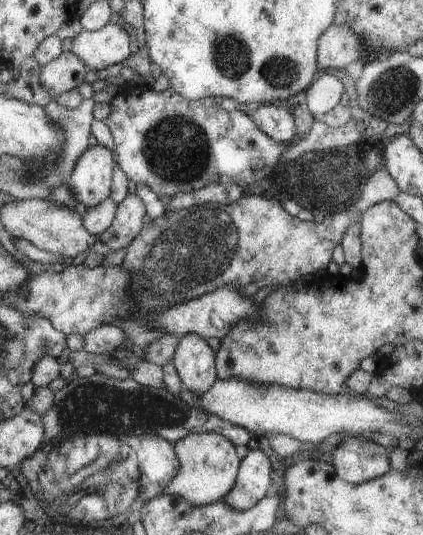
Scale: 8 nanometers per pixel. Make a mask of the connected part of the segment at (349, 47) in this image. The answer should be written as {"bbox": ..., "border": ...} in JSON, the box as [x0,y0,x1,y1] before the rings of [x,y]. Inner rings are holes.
{"bbox":[317,23,363,69],"border":[[[333,23],[321,34],[317,64],[320,69],[345,69],[353,61],[363,60],[363,37],[355,35],[349,25]]]}

